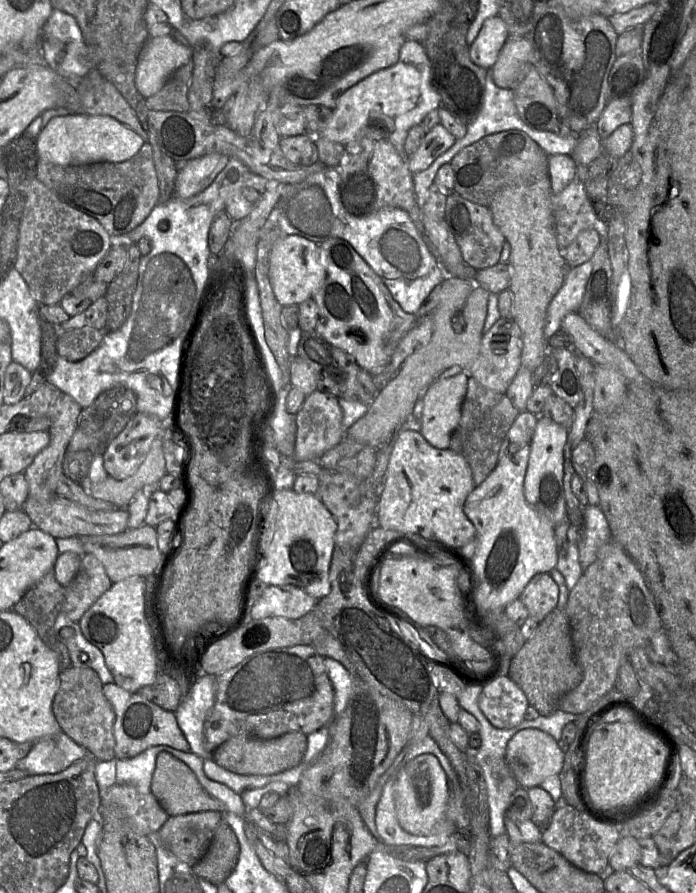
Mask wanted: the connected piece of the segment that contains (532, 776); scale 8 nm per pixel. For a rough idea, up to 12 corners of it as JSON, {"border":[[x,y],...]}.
{"border":[[528,728],[508,741],[504,758],[519,786],[559,775],[564,749]]}

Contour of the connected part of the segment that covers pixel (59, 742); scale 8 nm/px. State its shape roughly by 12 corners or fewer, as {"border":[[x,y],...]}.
{"border":[[60,732],[36,741],[16,768],[59,773],[88,754]]}

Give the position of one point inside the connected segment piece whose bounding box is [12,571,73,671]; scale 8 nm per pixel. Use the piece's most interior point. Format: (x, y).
(40, 605)

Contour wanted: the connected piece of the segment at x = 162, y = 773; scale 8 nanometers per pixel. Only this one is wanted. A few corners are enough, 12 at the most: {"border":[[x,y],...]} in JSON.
{"border":[[160,752],[151,793],[169,816],[225,811],[191,769]]}

